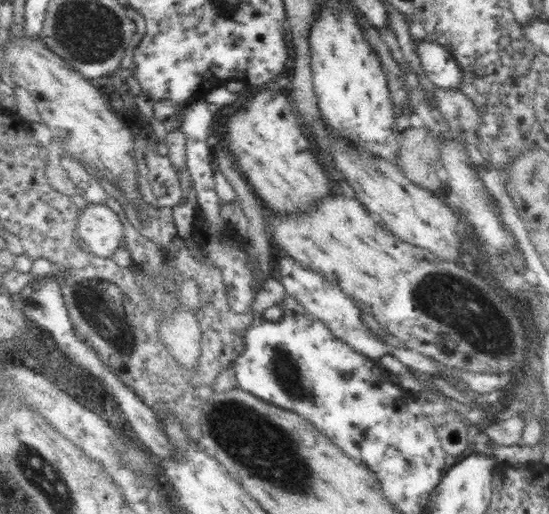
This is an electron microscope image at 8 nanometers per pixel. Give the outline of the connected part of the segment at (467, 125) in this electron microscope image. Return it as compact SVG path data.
M436 87L436 108L447 121L452 131L474 132L480 125L480 110L470 97L459 90L444 90Z

